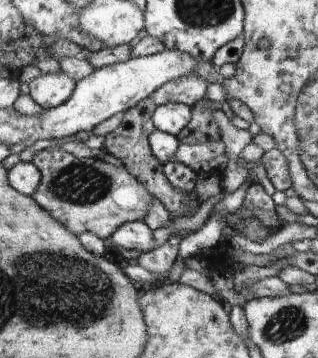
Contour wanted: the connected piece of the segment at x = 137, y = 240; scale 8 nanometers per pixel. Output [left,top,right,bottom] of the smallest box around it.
[112,221,155,252]

